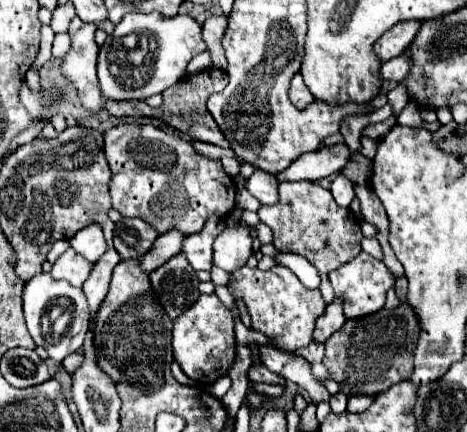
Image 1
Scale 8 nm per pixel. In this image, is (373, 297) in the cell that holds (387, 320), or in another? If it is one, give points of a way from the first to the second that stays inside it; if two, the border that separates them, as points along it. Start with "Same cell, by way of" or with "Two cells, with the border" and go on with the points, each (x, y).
Two cells, with the border (347, 320), (359, 319), (365, 317), (366, 315), (373, 315), (374, 313), (377, 313), (378, 311), (381, 311), (383, 310), (383, 308), (385, 308)

